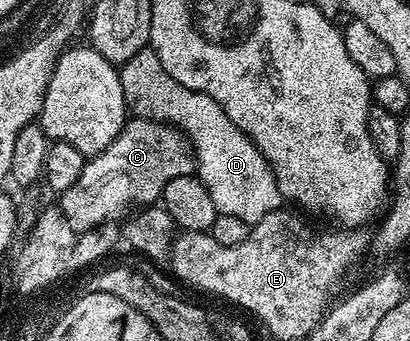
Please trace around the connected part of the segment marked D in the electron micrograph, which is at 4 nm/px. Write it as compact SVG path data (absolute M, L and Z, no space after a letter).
M139 51L119 68L124 94L124 106L135 118L152 119L155 123L167 123L175 127L188 140L196 157L198 178L210 193L217 212L239 217L249 225L262 221L266 213L279 211L282 196L272 166L250 141L238 125L230 119L205 91L186 89L178 85L158 61L155 51Z

